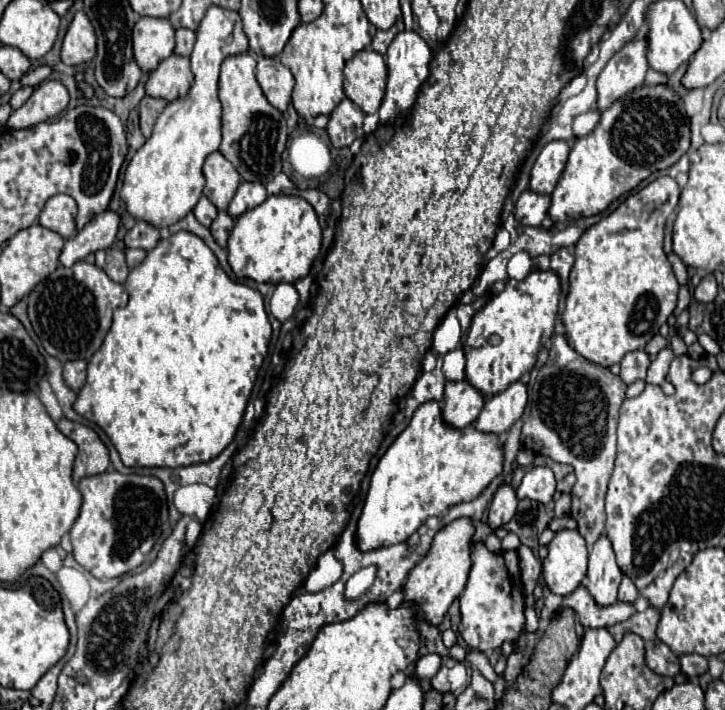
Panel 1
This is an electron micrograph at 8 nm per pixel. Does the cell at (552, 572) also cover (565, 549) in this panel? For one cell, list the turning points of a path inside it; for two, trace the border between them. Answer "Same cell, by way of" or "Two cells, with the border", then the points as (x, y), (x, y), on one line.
Same cell, by way of (559, 561)

